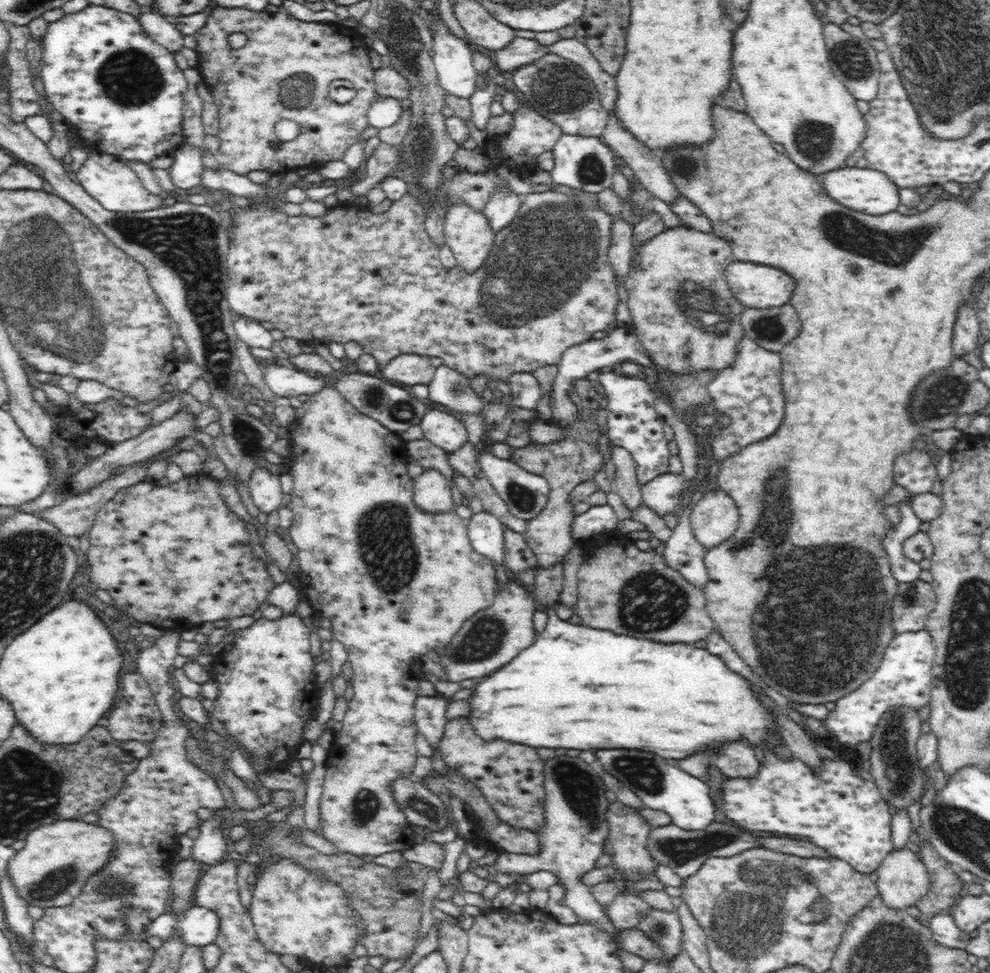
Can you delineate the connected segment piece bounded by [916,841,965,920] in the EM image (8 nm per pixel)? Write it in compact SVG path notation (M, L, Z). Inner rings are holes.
M928 841L921 845L919 856L922 855L920 860L928 869L931 886L916 906L922 916L929 920L934 914L950 912L965 883L957 878L950 863L944 861Z

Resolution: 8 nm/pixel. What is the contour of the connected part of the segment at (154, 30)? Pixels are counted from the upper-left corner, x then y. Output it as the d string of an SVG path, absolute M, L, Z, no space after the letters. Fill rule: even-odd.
M143 11L137 19L151 39L167 48L172 54L180 52L183 47L182 33L176 29L172 19L158 12Z

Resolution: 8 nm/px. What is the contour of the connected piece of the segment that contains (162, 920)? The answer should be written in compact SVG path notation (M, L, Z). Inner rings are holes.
M194 904L190 910L178 916L162 913L151 922L147 932L150 936L159 936L162 942L176 937L186 946L203 947L214 944L219 928L216 911Z

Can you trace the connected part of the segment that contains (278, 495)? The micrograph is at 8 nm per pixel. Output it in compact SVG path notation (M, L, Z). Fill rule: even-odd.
M258 467L253 470L247 485L252 500L259 510L276 516L276 510L282 504L283 494L279 475Z

